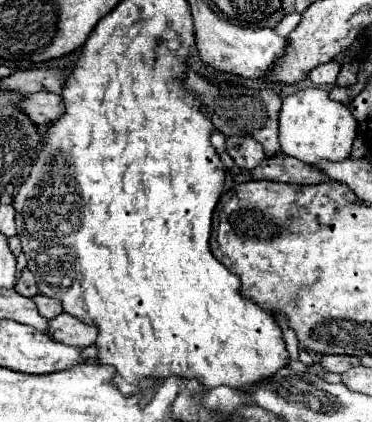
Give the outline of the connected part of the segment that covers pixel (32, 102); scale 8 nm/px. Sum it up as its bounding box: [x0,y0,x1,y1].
[17,93,63,125]

